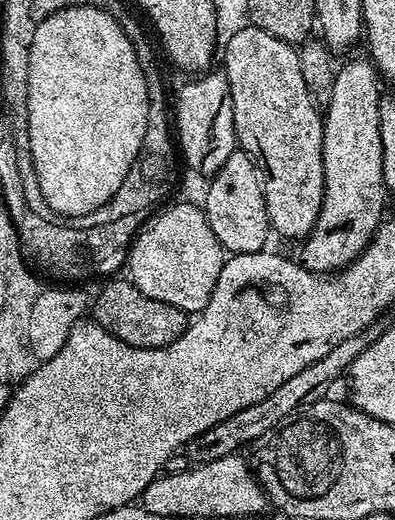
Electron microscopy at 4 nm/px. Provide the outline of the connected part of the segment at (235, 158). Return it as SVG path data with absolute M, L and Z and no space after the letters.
M237 151L222 163L222 167L207 182L208 194L202 200L202 208L210 223L210 231L225 251L237 253L259 253L265 248L270 234L264 183L262 174L250 154Z

